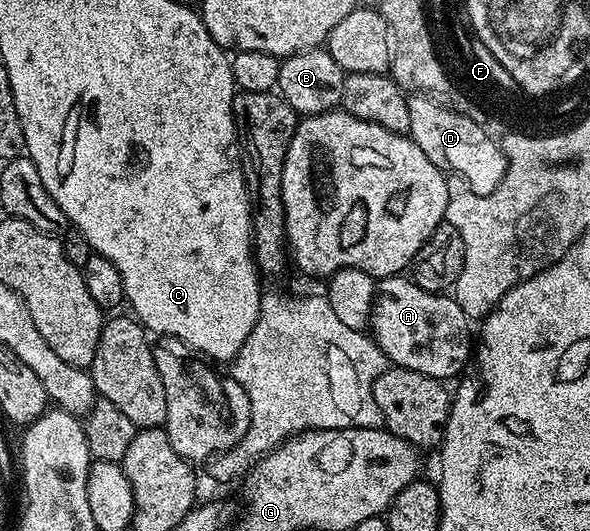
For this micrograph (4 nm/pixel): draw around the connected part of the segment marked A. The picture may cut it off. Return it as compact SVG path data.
M403 276L380 279L376 298L373 299L371 328L379 328L381 339L379 334L371 334L371 338L380 350L385 344L387 352L391 348L389 344L395 344L392 365L423 372L432 378L456 379L471 362L469 326L471 320L456 297L432 294Z

